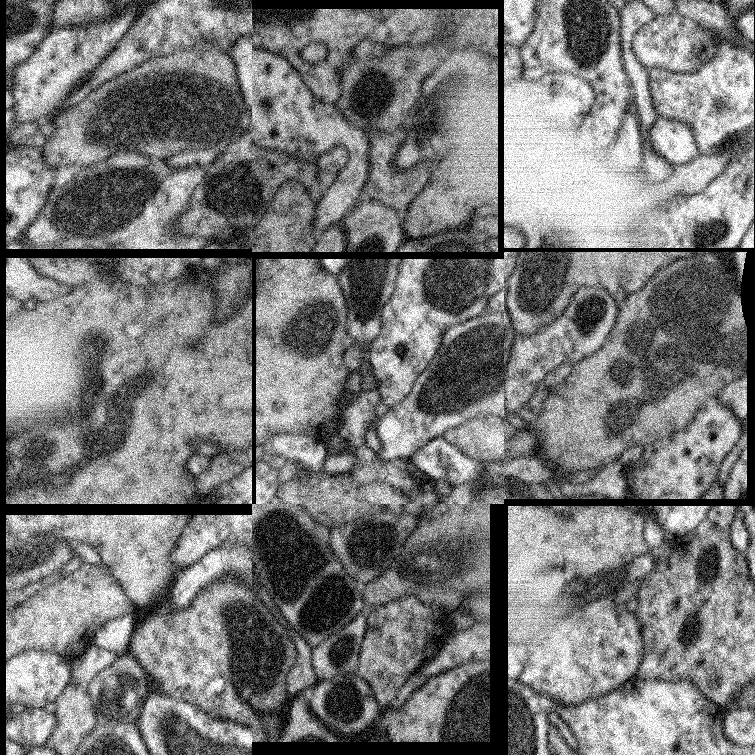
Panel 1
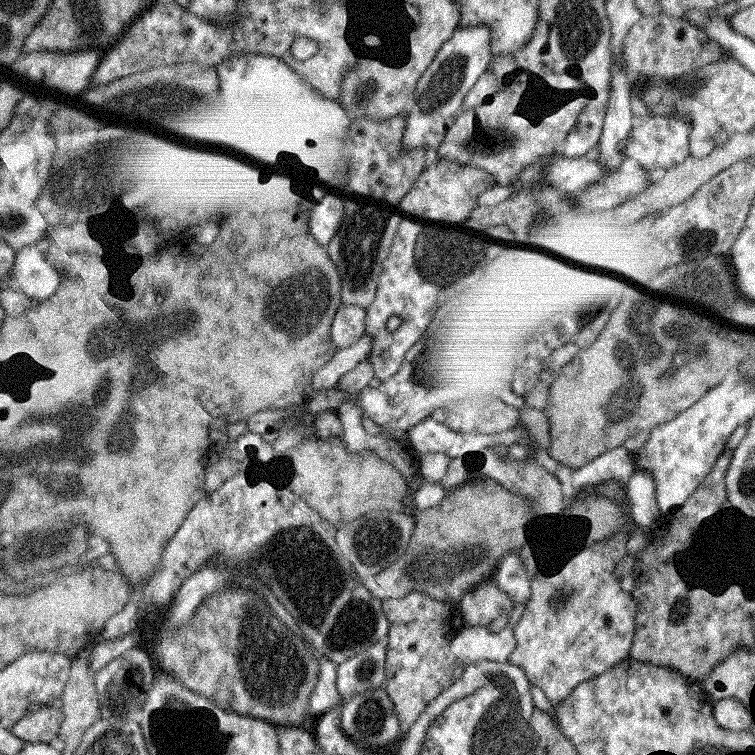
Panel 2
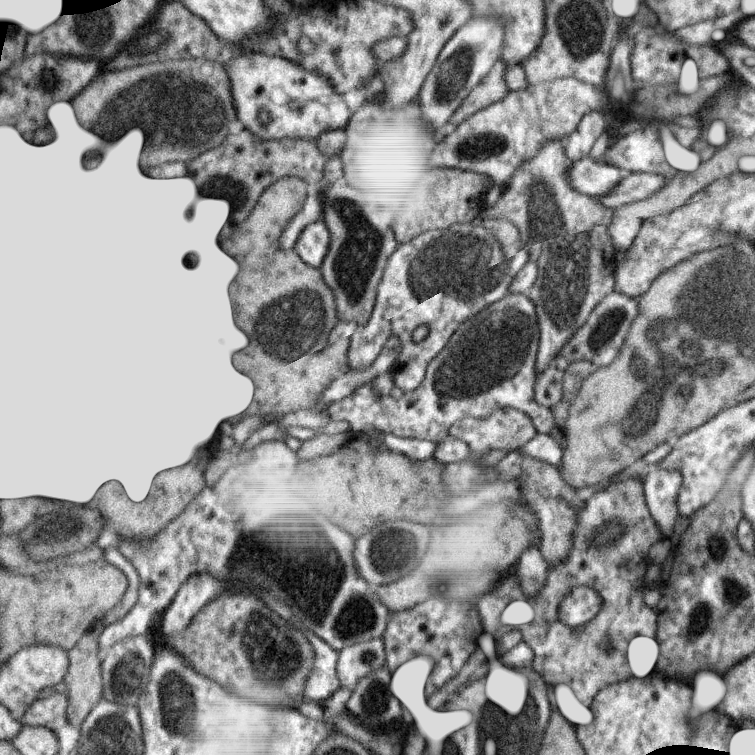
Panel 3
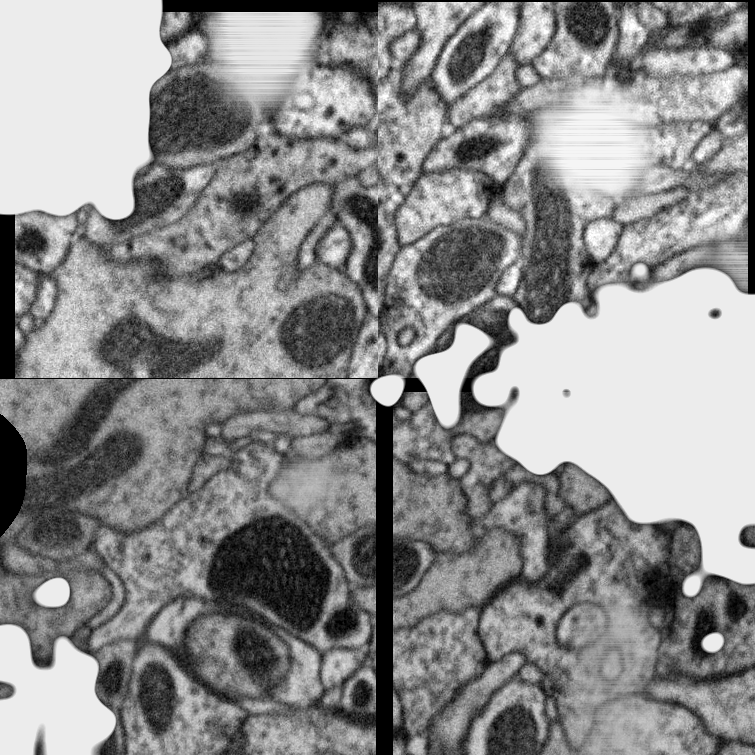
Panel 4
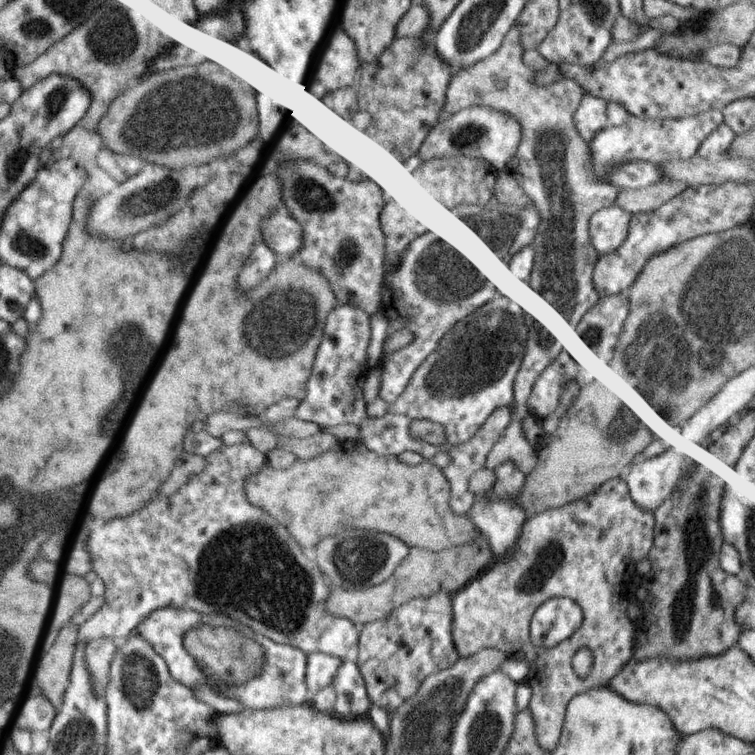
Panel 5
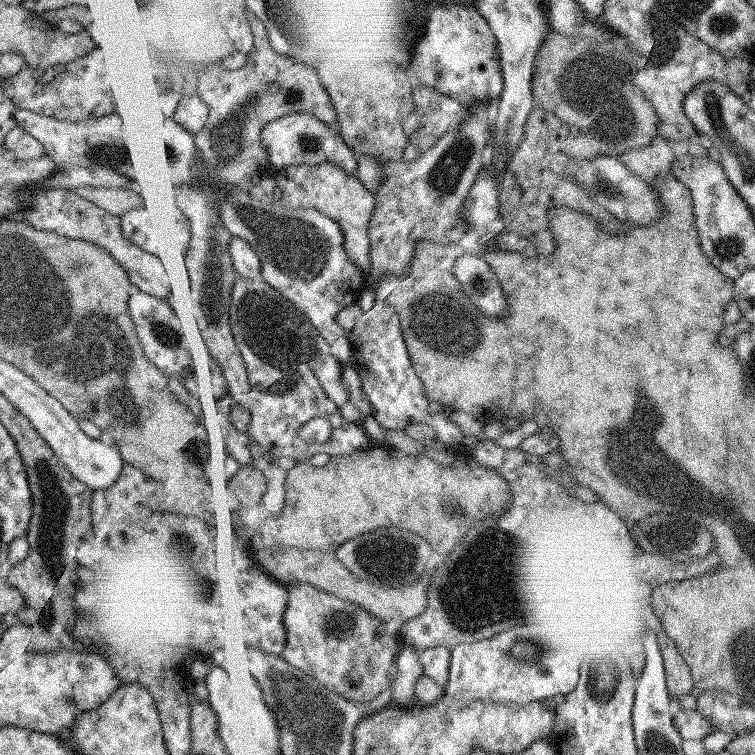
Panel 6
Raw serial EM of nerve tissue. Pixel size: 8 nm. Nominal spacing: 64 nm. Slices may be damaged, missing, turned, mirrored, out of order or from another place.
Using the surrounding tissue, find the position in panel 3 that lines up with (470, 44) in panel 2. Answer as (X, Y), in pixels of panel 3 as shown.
(471, 48)

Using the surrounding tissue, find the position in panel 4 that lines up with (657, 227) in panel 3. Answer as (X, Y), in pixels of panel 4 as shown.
(638, 233)

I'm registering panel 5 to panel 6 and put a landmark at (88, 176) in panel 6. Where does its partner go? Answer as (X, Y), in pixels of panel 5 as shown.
(660, 176)

